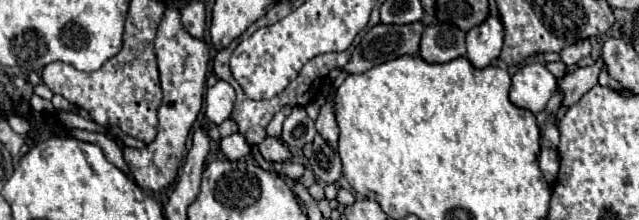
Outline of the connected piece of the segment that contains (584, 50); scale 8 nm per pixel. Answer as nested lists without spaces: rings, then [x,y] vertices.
[[[580,40],[578,44],[572,44],[572,46],[566,46],[562,52],[560,52],[560,62],[564,62],[566,66],[574,66],[580,58],[584,56],[590,56],[590,42],[588,40]]]

